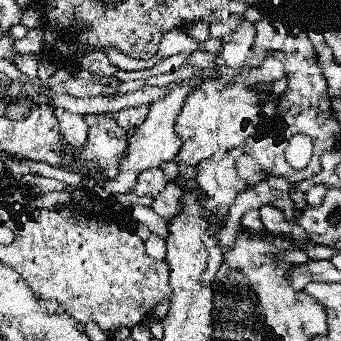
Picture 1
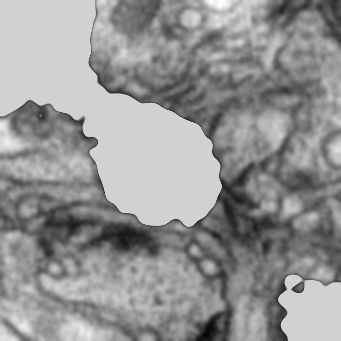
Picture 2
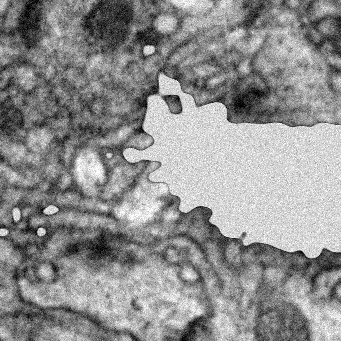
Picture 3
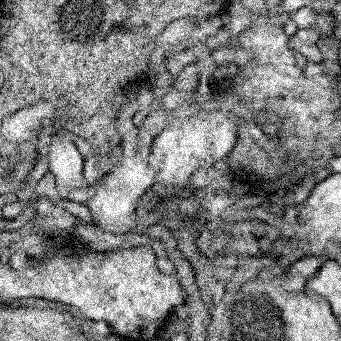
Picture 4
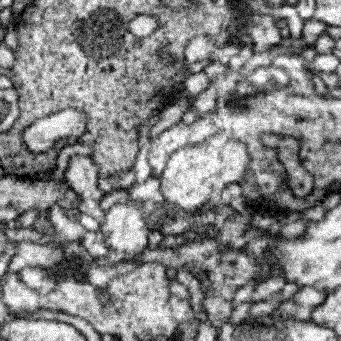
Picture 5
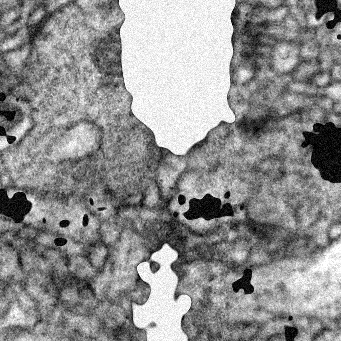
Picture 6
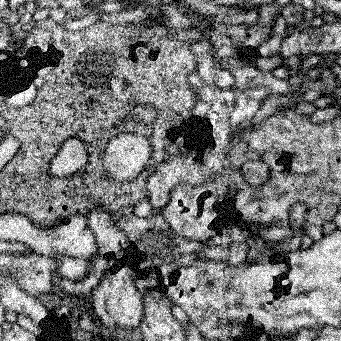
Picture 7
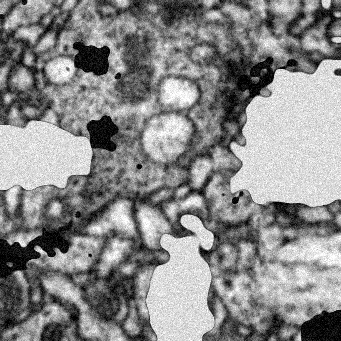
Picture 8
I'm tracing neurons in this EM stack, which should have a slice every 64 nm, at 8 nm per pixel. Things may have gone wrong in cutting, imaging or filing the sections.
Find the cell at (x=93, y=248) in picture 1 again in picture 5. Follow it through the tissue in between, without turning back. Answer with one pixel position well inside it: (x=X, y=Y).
(x=143, y=314)

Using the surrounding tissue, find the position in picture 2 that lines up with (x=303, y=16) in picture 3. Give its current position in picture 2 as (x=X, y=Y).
(x=328, y=12)

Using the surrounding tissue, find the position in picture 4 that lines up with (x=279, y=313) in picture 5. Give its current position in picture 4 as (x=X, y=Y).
(x=272, y=290)

